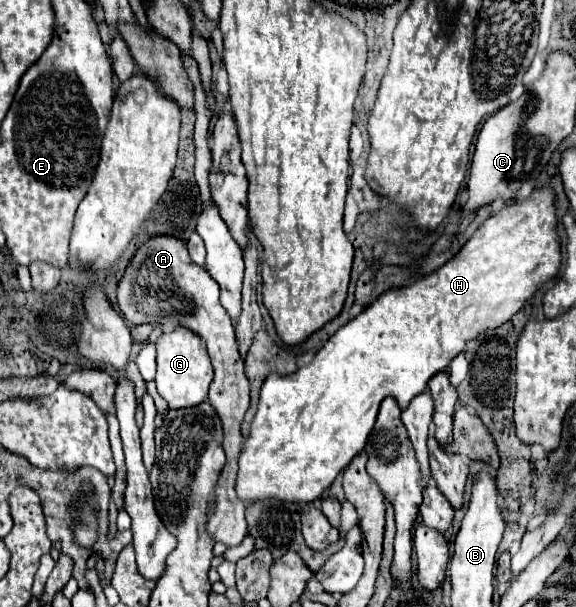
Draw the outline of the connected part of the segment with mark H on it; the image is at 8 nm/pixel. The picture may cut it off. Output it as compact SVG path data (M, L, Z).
M536 189L522 203L504 207L484 221L446 265L408 287L382 293L356 319L340 327L316 353L312 363L290 375L270 373L262 385L258 411L240 453L240 471L236 477L238 499L246 505L266 499L300 505L318 501L336 475L364 449L384 397L396 397L400 409L404 409L414 395L426 389L430 377L446 369L464 351L468 339L500 327L520 311L536 289L558 273L560 263L554 195L550 189Z

